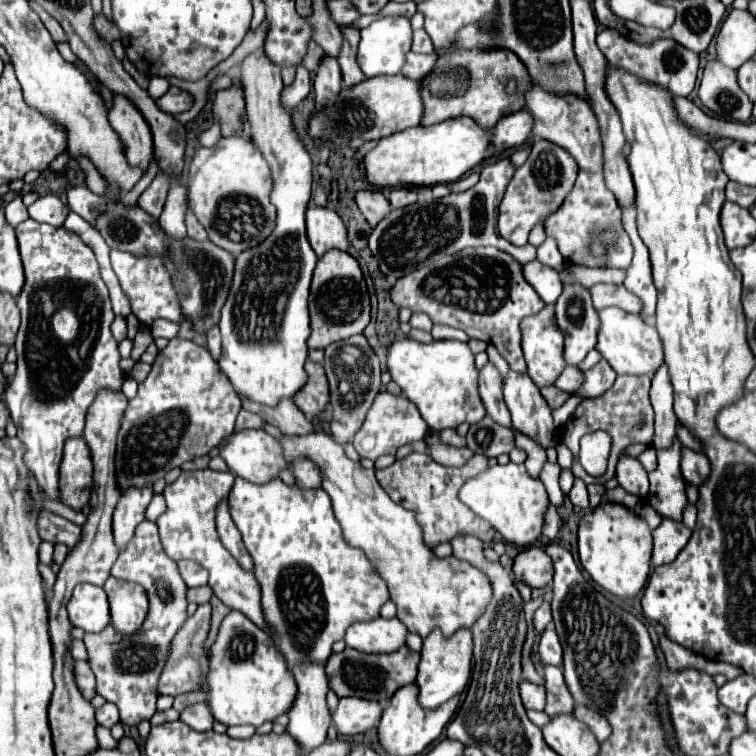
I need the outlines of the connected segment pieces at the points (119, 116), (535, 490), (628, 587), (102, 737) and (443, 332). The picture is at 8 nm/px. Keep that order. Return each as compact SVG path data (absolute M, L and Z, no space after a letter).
M113 95L113 107L109 111L109 123L119 133L125 155L131 165L139 165L143 169L149 167L153 157L153 137L143 115L127 101L123 95Z
M507 463L507 465L489 467L485 473L469 479L461 487L459 499L479 517L489 521L495 527L495 531L499 531L501 537L509 543L525 547L541 537L543 517L549 507L549 497L541 479L533 479L527 473L525 465Z
M603 501L579 521L579 559L591 579L617 597L635 597L647 583L651 563L651 529L631 509Z
M97 725L97 727L95 727L95 735L97 735L99 747L103 747L103 749L113 749L115 743L117 743L117 741L113 739L111 731L109 731L107 727L103 727L103 725Z
M433 325L433 331L431 331L433 339L457 339L457 341L469 341L467 333L459 331L459 329L451 329L451 327L445 327L445 325Z

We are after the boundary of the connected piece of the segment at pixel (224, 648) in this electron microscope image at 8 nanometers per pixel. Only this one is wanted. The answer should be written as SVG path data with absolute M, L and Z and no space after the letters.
M231 611L219 627L217 641L211 645L207 683L211 713L223 725L259 727L267 721L273 723L291 709L297 689L293 673L287 673L287 661L275 649L271 635L239 611Z

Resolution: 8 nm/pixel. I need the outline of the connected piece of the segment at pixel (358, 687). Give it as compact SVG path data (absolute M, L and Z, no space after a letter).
M347 647L345 651L333 653L327 659L325 671L331 681L331 689L337 693L337 697L361 697L385 703L385 699L391 699L399 687L415 681L417 663L419 653L411 651L409 647L401 647L395 653L361 653Z

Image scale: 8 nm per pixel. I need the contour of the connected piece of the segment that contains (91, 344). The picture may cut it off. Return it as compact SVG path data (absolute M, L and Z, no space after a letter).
M33 219L21 221L15 227L15 233L25 271L25 283L23 293L19 293L17 299L17 307L21 311L21 327L13 345L17 351L17 373L13 375L5 397L11 421L17 427L17 437L27 445L27 467L39 481L45 495L49 499L59 499L57 479L65 441L71 437L81 437L87 409L95 401L97 391L121 391L125 371L119 367L121 355L117 351L117 341L113 339L109 329L115 315L111 309L107 287L99 275L95 253L69 229L51 227Z

